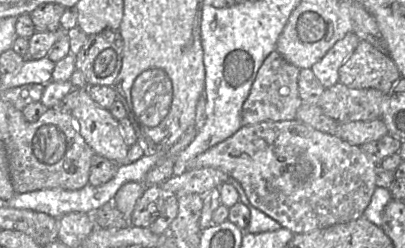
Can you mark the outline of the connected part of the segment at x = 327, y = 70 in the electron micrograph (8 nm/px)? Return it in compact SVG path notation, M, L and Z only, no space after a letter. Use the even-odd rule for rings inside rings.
M353 32L346 34L329 49L321 60L310 68L325 89L339 82L339 69L354 52L359 41Z

